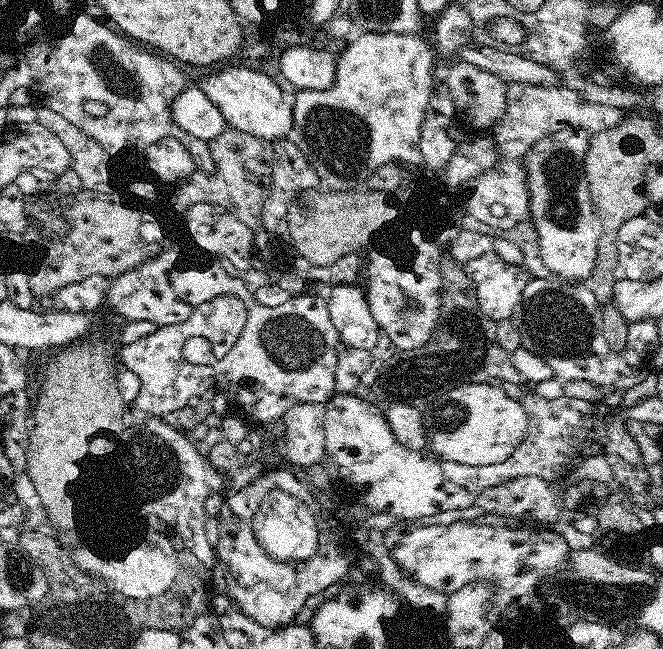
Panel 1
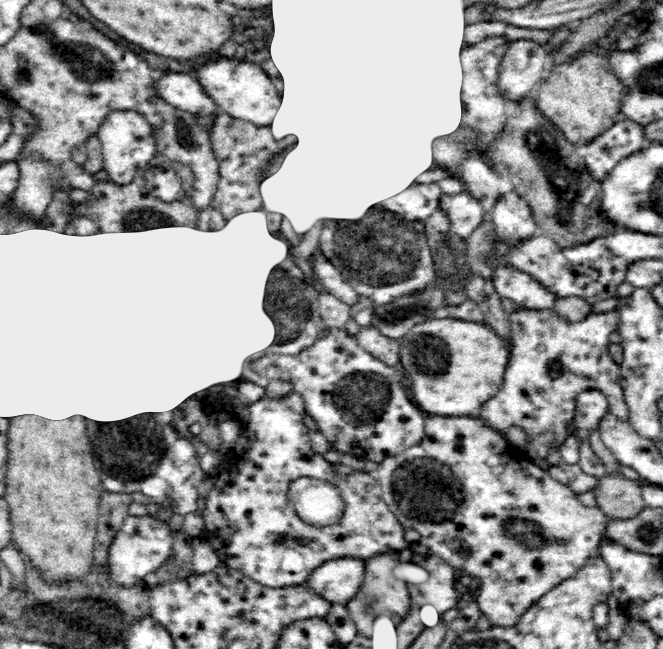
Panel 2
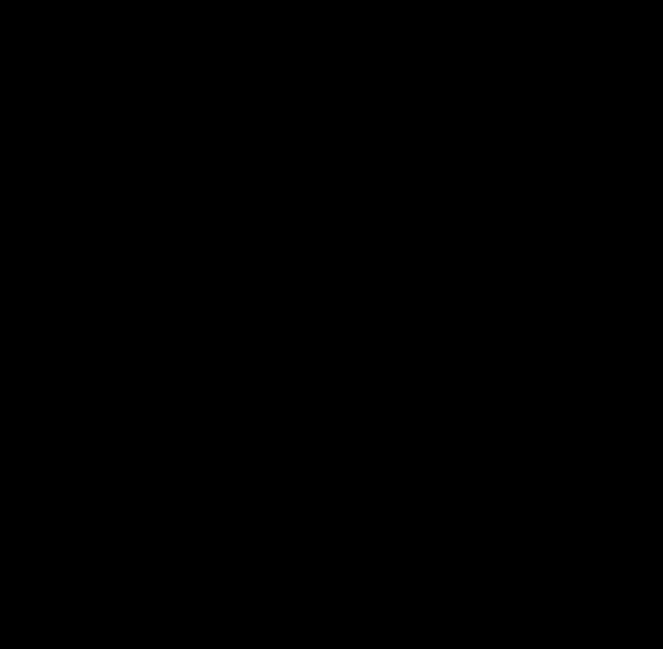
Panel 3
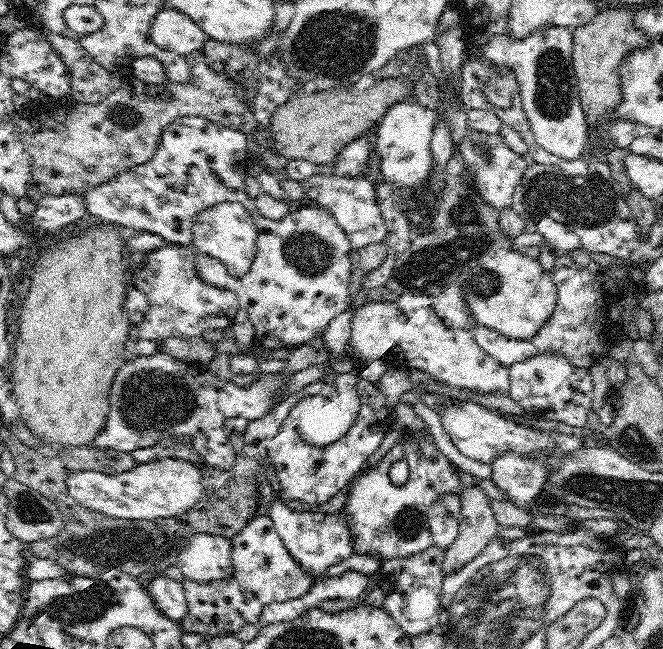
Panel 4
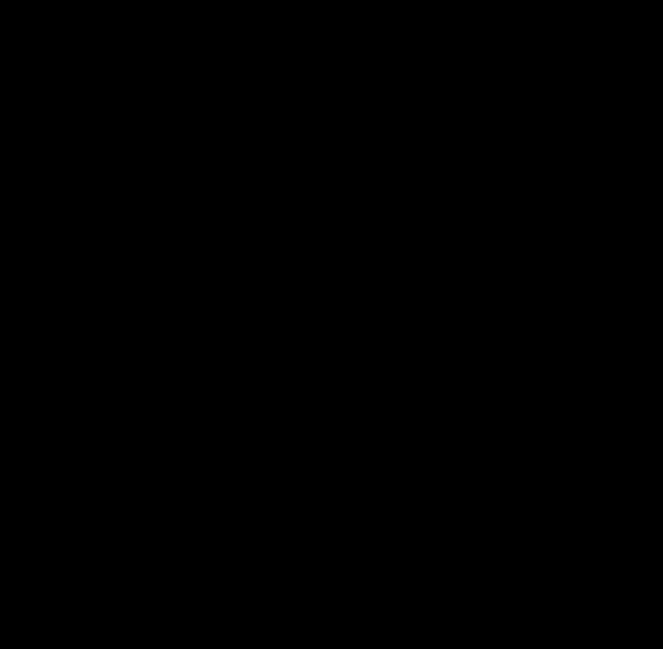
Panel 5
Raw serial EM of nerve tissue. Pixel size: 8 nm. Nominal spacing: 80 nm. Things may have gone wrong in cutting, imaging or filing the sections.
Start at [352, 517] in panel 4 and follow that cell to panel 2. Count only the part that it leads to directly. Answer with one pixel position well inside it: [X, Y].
[383, 602]

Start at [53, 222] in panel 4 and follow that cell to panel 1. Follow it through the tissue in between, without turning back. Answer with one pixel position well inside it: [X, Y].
[91, 294]

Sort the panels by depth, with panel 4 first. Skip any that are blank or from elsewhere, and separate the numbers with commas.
4, 1, 2

